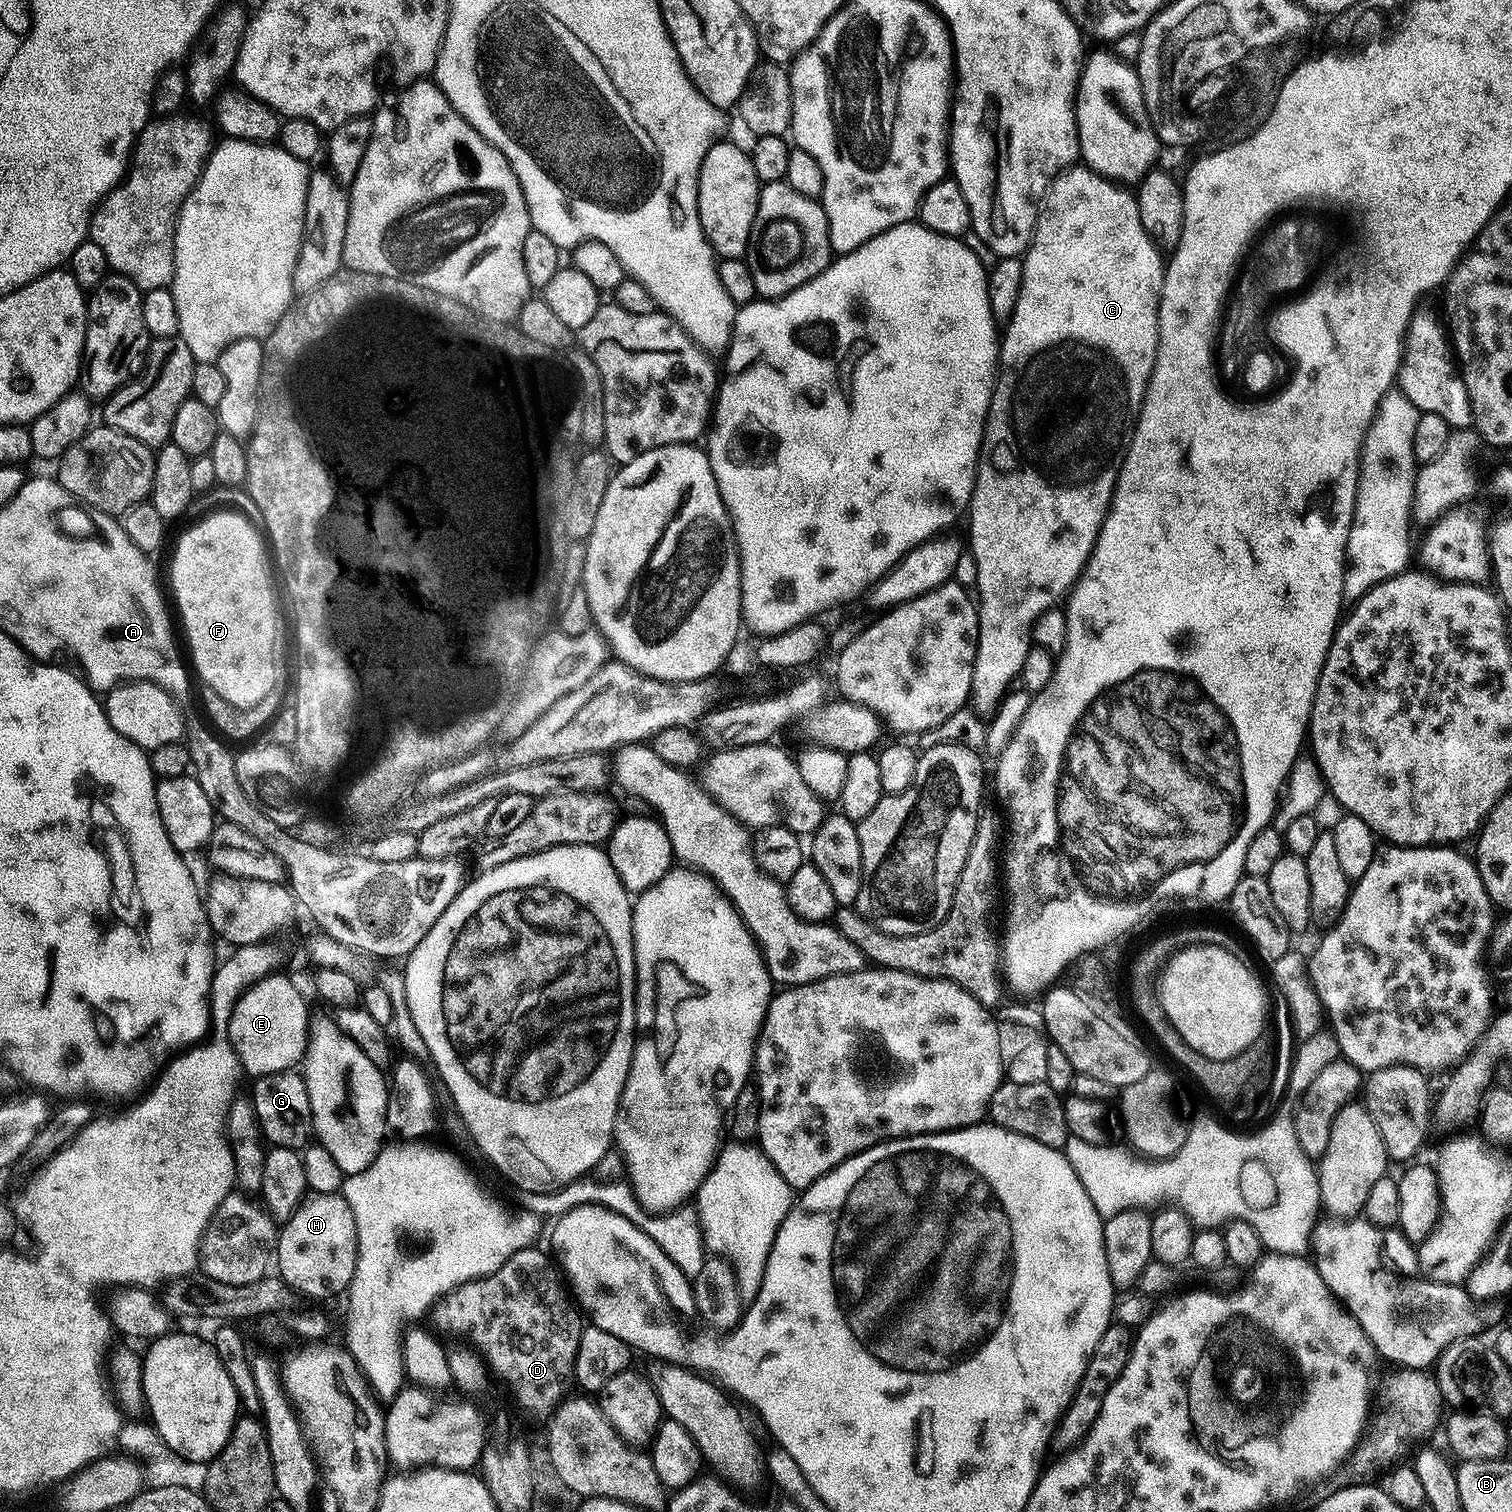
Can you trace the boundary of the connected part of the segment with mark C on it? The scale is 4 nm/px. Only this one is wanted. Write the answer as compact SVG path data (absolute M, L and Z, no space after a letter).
M1073 166L1060 173L1055 180L1052 181L1047 193L1046 199L1042 204L1042 211L1036 218L1036 232L1032 236L1032 242L1028 245L1028 251L1022 257L1024 265L1024 277L1020 283L1020 294L1018 302L1015 306L1015 312L1012 319L1007 321L1005 330L1002 332L1002 339L999 341L1000 358L998 361L998 379L996 381L996 390L992 393L992 408L988 412L988 422L984 434L984 446L982 455L978 465L976 474L976 485L972 491L972 502L970 505L970 516L972 512L972 556L976 559L976 588L980 591L978 595L978 611L980 613L980 637L978 638L978 647L976 648L976 661L974 662L974 674L972 675L972 694L970 697L970 707L977 716L987 718L992 716L1000 708L1000 703L1004 700L1004 695L1008 692L1008 687L1012 683L1017 683L1018 677L1023 670L1023 663L1026 662L1026 656L1032 639L1032 624L1039 618L1047 608L1057 607L1071 593L1075 583L1080 579L1080 573L1088 567L1088 559L1092 557L1092 551L1096 545L1098 534L1102 530L1104 520L1108 516L1108 510L1112 507L1112 495L1116 489L1116 479L1120 477L1120 468L1124 464L1124 459L1128 453L1128 447L1132 441L1132 435L1136 432L1136 424L1140 421L1140 407L1144 404L1144 395L1148 393L1148 383L1151 382L1158 363L1158 353L1162 348L1160 339L1160 325L1162 317L1160 314L1160 292L1164 289L1164 273L1166 271L1166 260L1162 255L1161 249L1148 231L1142 226L1142 214L1140 207L1133 195L1127 187L1121 186L1105 176L1098 175L1087 166Z

